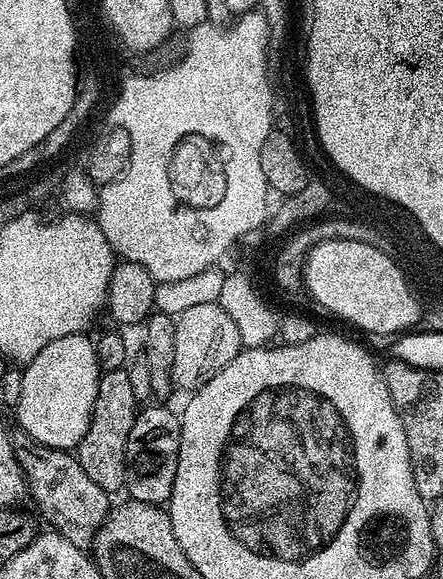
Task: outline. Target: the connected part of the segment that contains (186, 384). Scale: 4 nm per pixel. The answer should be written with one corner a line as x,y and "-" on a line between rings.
217,303
193,306
175,317
179,329
175,335
172,382
177,389
185,388
191,394
202,387
218,370
222,370
242,350
238,338
238,326
234,326
230,314

